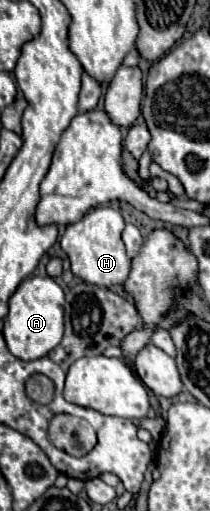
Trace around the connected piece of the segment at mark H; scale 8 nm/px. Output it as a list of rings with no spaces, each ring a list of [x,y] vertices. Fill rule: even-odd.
[[[109,206],[93,208],[79,222],[69,224],[65,234],[61,236],[59,244],[65,250],[65,254],[69,256],[71,272],[77,278],[81,278],[83,282],[103,286],[103,288],[123,284],[131,270],[131,258],[127,256],[125,244],[121,240],[123,228],[125,228],[123,216]]]

